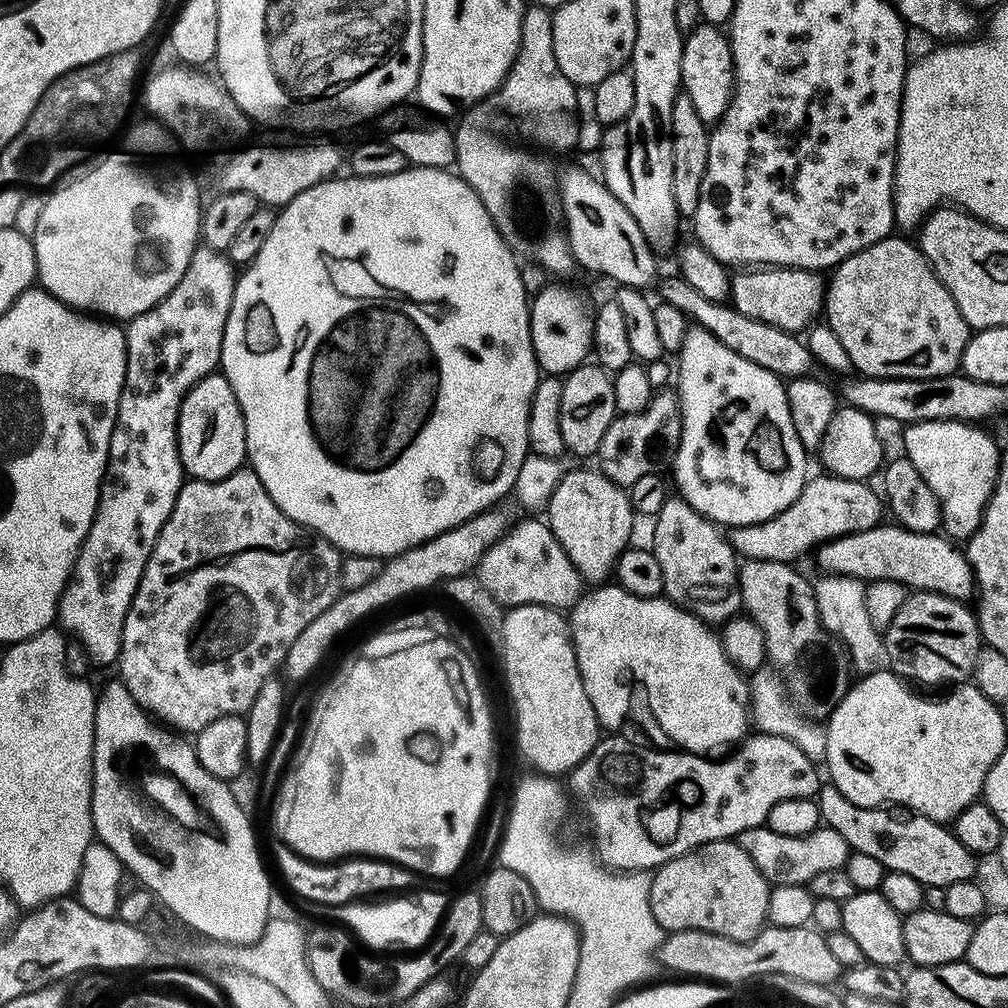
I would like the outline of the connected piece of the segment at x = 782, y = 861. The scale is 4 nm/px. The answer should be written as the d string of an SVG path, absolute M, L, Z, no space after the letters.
M761 826L742 830L738 842L772 886L806 886L819 873L825 873L831 868L843 868L850 855L846 838L842 838L838 830L827 826L818 827L810 834L802 834L798 838L789 838L787 834L774 834L774 830Z

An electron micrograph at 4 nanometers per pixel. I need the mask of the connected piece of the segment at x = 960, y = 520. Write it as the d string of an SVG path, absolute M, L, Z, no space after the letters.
M931 420L903 429L903 455L914 462L930 490L938 494L944 515L943 531L960 542L967 541L978 530L1000 473L1002 449L990 433L980 428L983 427L962 420Z

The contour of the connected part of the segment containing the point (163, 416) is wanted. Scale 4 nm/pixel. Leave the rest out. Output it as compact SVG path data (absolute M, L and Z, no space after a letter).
M205 246L197 247L196 253L190 258L190 266L186 266L186 274L182 274L182 279L178 282L178 286L174 286L174 290L170 290L170 294L165 300L158 302L150 310L138 314L133 320L127 321L126 327L123 329L124 345L126 346L126 374L124 375L124 385L122 386L122 394L118 402L116 425L114 426L112 437L110 438L108 465L104 471L104 480L100 484L100 497L98 498L98 506L96 507L96 513L92 519L92 525L86 534L84 545L80 548L76 564L72 568L72 576L69 578L63 594L60 595L60 611L58 613L59 627L63 629L75 643L84 647L89 661L91 661L93 665L115 665L117 661L119 661L120 651L122 650L122 626L126 626L126 614L130 610L130 602L134 602L134 594L138 590L138 582L142 578L146 562L154 550L158 534L162 530L164 523L172 517L174 502L178 498L180 487L186 483L184 466L180 463L180 451L176 448L178 414L180 413L182 402L191 388L202 378L213 375L213 373L220 368L222 338L226 330L226 322L230 314L230 306L234 298L237 279L237 269L225 253L215 252L213 248L207 248Z

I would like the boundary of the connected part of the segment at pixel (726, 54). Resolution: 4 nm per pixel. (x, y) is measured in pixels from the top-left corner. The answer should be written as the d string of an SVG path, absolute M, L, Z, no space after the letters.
M701 22L684 36L680 86L683 95L688 96L690 102L694 102L694 110L698 110L698 118L702 118L705 125L715 125L726 110L734 87L732 48L728 45L727 35L717 25Z

